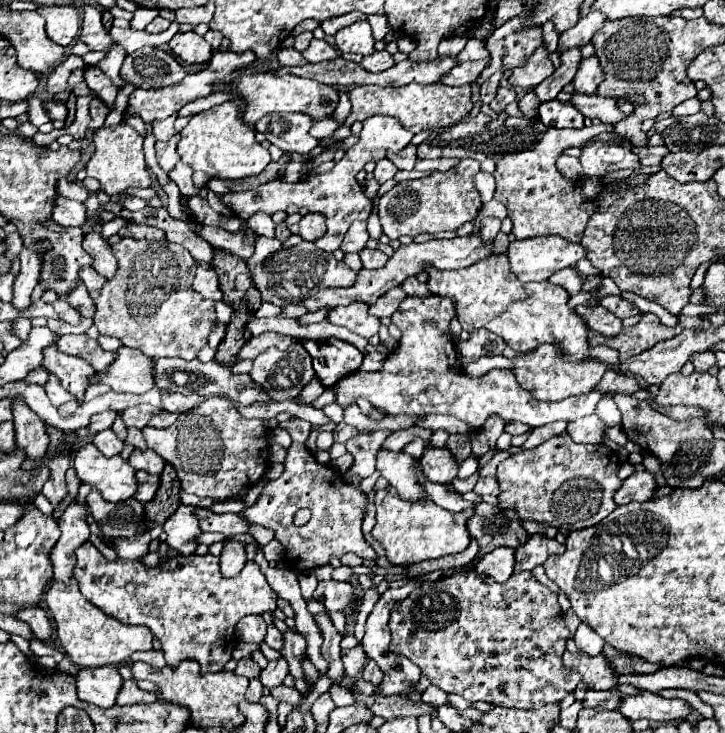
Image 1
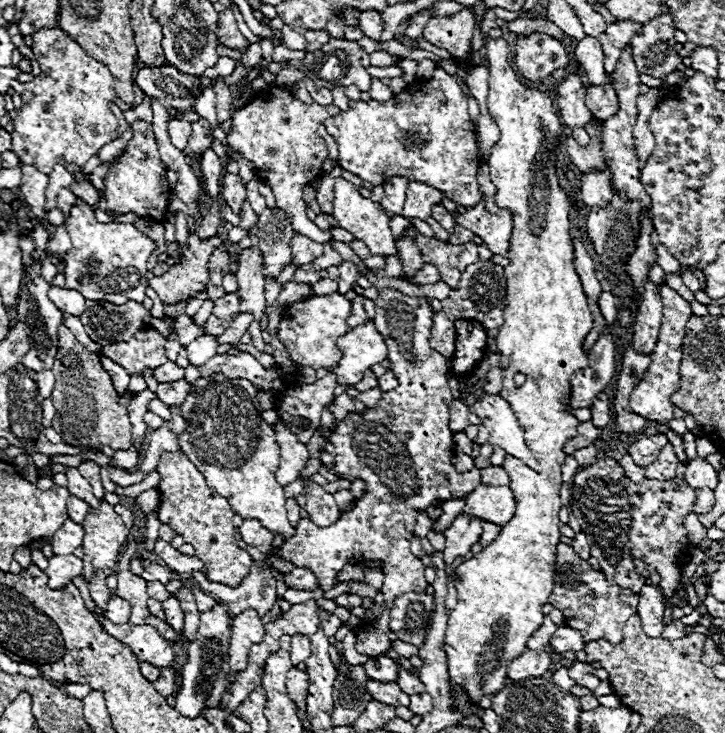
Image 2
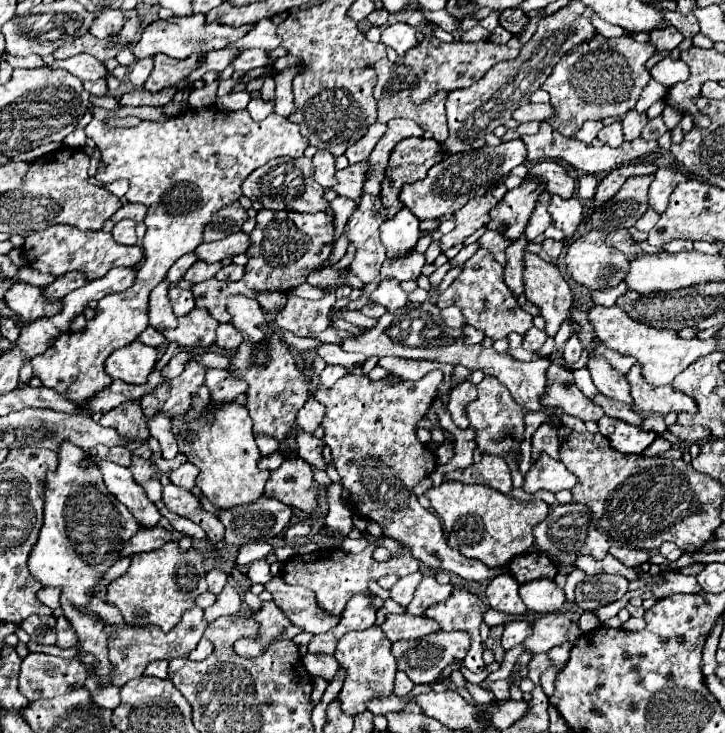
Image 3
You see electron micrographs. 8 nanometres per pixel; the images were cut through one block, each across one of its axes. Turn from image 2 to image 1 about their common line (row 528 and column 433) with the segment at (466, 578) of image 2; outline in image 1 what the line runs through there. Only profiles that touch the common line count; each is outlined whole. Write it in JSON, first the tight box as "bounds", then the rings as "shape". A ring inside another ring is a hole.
{"bounds":[372,486,474,564],"shape":[[[392,486],[386,490],[376,490],[374,504],[376,526],[372,530],[372,536],[386,548],[386,558],[392,564],[416,564],[424,560],[434,560],[440,556],[462,552],[470,544],[466,520],[470,518],[470,514],[474,514],[474,508],[452,514],[434,504],[432,500],[420,500],[410,504],[408,500],[402,500]]]}

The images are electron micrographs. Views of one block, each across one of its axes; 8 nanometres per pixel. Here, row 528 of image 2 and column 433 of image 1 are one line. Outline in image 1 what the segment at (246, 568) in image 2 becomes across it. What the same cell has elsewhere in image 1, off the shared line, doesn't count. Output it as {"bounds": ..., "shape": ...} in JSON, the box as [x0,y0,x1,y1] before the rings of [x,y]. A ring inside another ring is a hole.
{"bounds":[378,158,480,240],"shape":[[[472,158],[460,160],[460,164],[448,172],[434,172],[428,178],[400,182],[396,188],[380,196],[378,214],[384,228],[384,234],[390,240],[400,236],[418,236],[418,234],[436,234],[442,230],[456,232],[462,224],[472,222],[480,208],[480,194],[474,188],[474,174],[480,170],[480,162]]]}

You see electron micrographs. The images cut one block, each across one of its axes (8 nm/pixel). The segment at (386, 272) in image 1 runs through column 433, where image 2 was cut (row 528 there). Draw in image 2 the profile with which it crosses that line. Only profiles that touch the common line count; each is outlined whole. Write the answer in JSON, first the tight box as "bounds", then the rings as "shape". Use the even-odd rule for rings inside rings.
{"bounds":[240,518,274,554],"shape":[[[252,518],[242,522],[240,536],[242,536],[244,542],[248,542],[250,546],[258,548],[264,554],[268,554],[272,550],[272,538],[274,538],[274,534],[268,528],[264,528],[260,522],[252,520]]]}

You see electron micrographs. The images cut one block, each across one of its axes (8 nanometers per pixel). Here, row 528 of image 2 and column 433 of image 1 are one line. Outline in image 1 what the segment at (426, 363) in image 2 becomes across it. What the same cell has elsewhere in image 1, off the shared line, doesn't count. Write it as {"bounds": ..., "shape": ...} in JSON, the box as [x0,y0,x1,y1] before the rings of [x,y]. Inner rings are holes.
{"bounds":[334,296,600,430],"shape":[[[408,296],[398,310],[392,314],[392,322],[402,330],[398,348],[384,360],[382,368],[376,372],[354,372],[338,382],[334,388],[336,402],[346,408],[358,396],[366,398],[374,408],[388,414],[450,414],[474,430],[478,430],[488,416],[498,414],[506,422],[528,422],[534,426],[544,426],[554,420],[576,420],[586,414],[594,414],[600,400],[600,392],[588,392],[582,396],[570,396],[562,402],[538,402],[530,392],[526,392],[514,378],[512,370],[494,368],[480,378],[470,378],[462,372],[460,362],[454,352],[454,342],[450,338],[450,322],[456,316],[454,300],[440,296],[416,298]]]}

